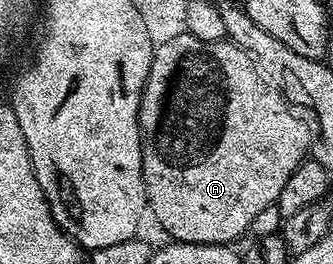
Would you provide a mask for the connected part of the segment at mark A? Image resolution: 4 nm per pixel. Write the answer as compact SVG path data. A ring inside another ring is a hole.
M183 34L176 38L170 39L165 45L158 45L154 48L152 53L152 61L150 62L150 74L146 78L146 86L144 92L140 96L140 149L142 150L142 178L144 179L144 192L148 196L146 208L154 212L155 217L162 222L162 226L169 232L173 241L181 240L182 242L190 242L191 244L226 244L231 245L232 240L239 238L243 232L247 233L251 229L254 218L262 210L266 210L266 206L275 204L276 199L282 194L282 186L286 186L287 180L290 179L290 174L294 174L294 170L298 170L298 166L304 163L306 157L309 155L314 139L313 133L308 133L308 124L299 116L301 113L289 101L285 100L283 92L279 92L277 88L271 88L268 83L263 80L258 74L258 70L254 66L254 62L250 62L243 50L234 43L229 42L227 39L218 41L200 41L198 38L189 34Z

